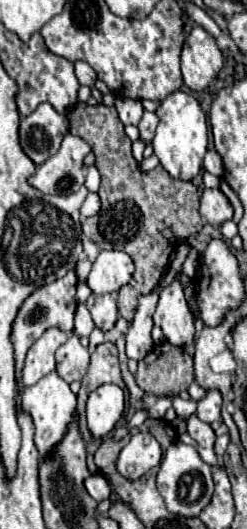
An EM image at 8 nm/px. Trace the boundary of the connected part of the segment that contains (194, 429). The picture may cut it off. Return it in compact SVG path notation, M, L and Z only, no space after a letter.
M191 415L189 421L187 421L187 433L195 439L195 443L197 443L197 451L199 451L201 459L203 459L207 465L211 465L211 467L221 465L219 459L217 459L217 455L215 455L215 451L213 451L215 433L213 433L211 425L199 421L197 415Z

